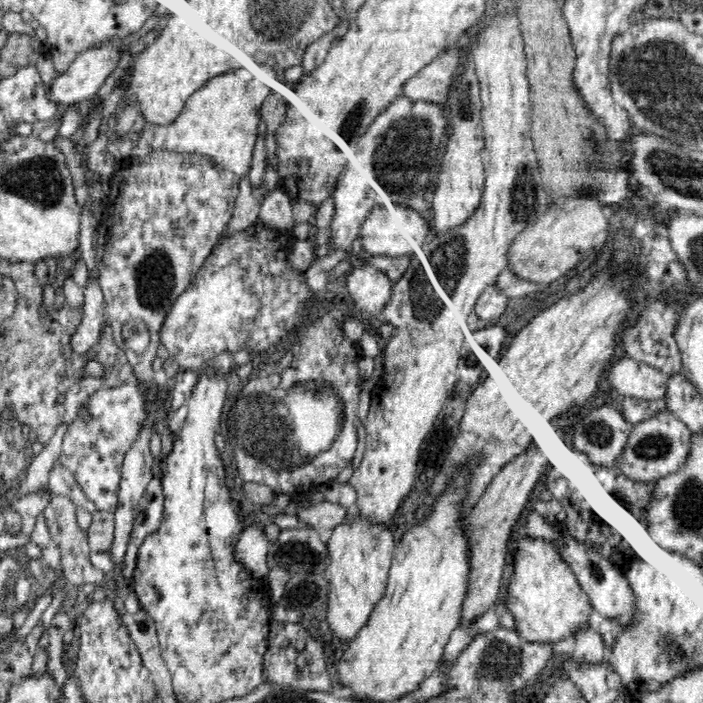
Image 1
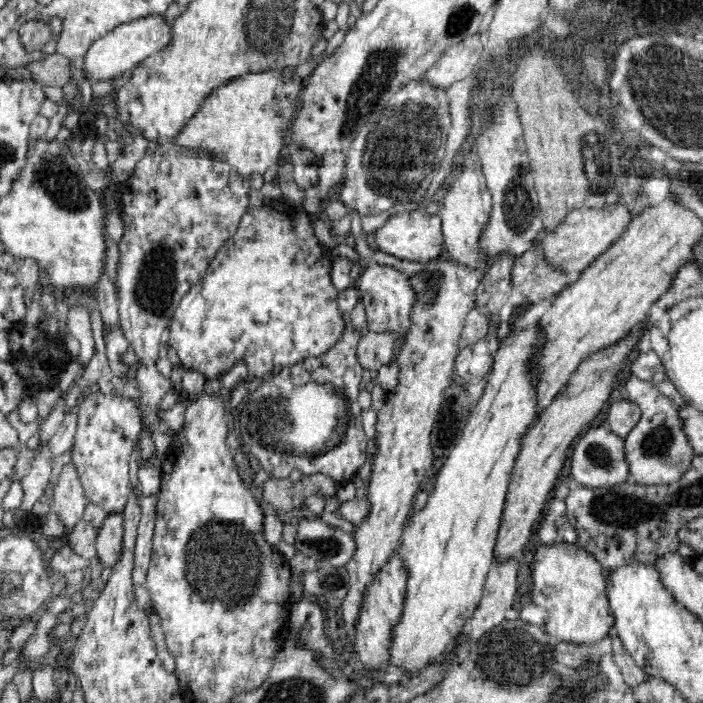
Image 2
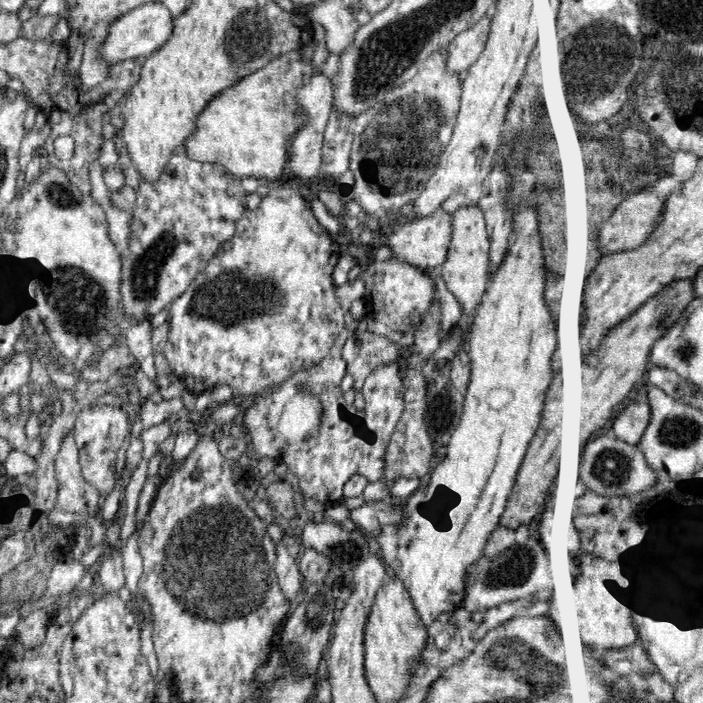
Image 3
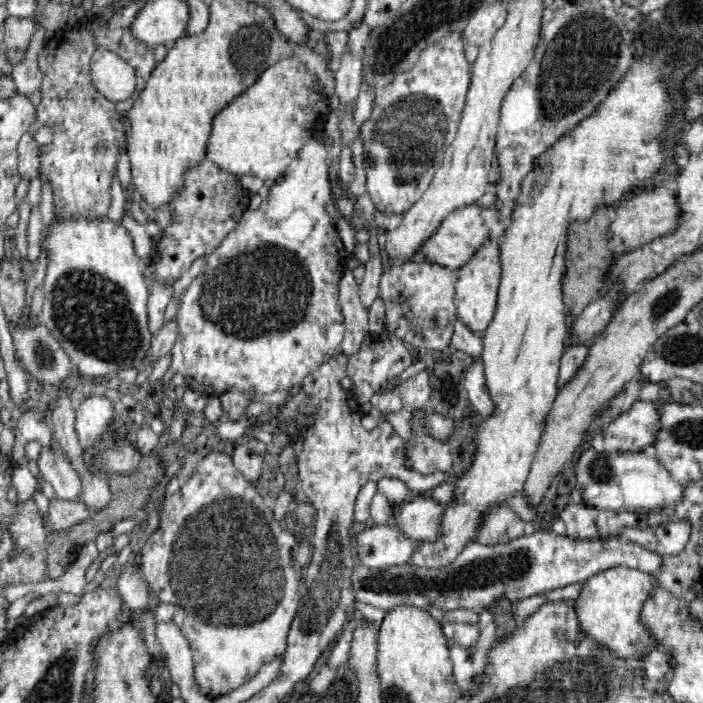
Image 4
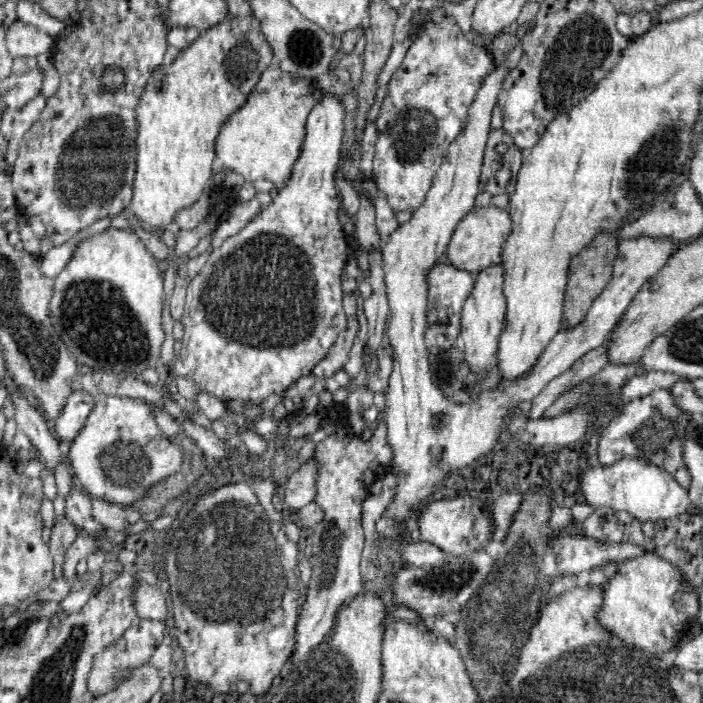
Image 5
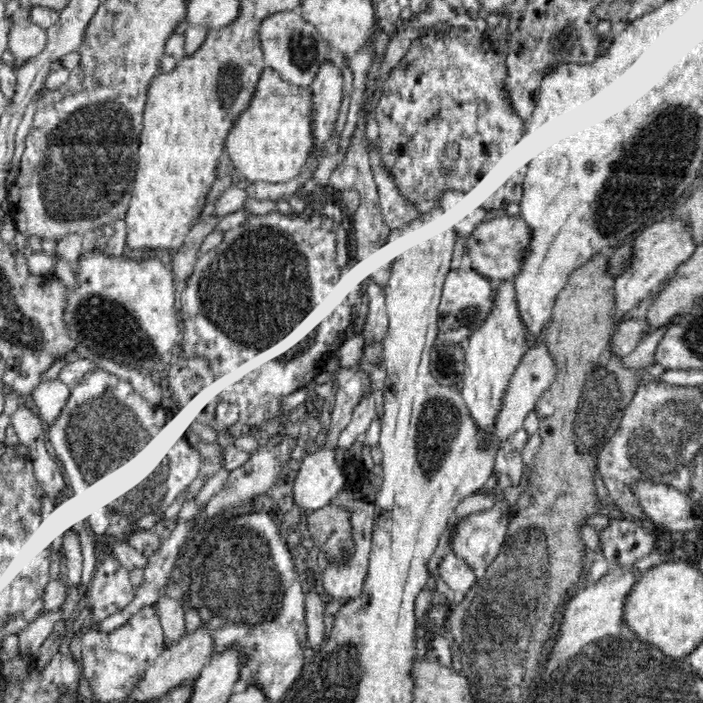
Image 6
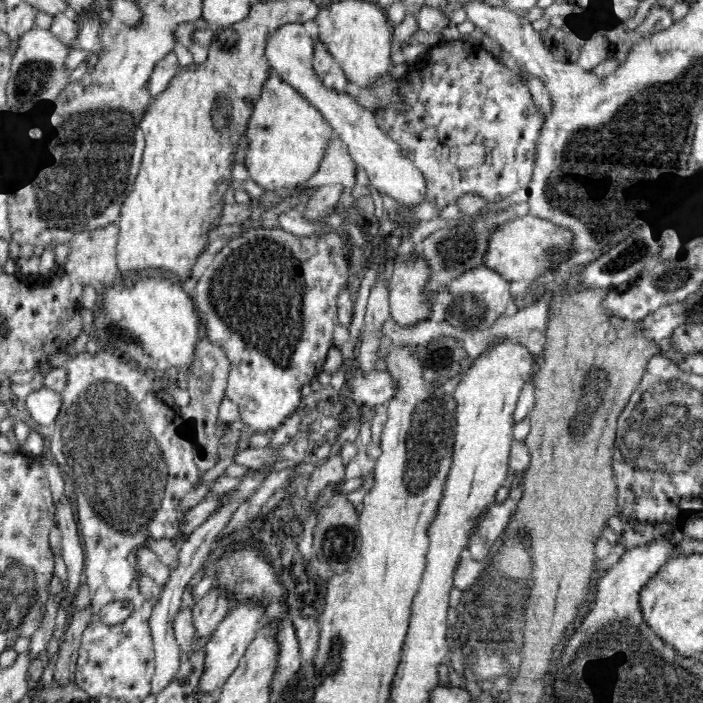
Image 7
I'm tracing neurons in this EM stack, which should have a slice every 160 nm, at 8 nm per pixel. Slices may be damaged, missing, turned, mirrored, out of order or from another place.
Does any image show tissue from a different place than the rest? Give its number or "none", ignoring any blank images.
none

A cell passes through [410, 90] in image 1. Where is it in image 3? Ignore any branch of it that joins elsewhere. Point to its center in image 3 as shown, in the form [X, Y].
[466, 47]

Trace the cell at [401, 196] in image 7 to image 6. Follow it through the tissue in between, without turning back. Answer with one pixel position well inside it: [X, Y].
[289, 45]

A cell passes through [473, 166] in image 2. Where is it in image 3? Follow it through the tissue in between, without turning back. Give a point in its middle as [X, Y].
[466, 269]

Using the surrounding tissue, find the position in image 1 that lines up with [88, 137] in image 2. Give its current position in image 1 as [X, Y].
[79, 145]

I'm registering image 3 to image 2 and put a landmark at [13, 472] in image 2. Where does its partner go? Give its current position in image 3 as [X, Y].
[5, 473]

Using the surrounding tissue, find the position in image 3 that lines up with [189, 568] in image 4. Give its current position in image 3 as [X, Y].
[180, 569]

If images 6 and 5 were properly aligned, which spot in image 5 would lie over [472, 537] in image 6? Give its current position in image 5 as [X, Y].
[467, 531]

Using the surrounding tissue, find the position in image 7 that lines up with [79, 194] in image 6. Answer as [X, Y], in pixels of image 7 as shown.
[80, 195]

